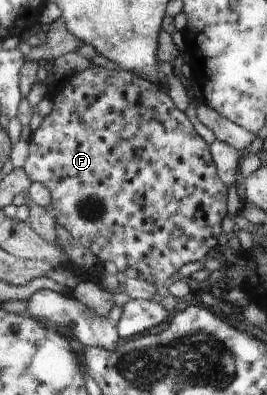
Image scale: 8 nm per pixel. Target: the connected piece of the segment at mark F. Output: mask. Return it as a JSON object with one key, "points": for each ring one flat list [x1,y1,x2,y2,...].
{"points":[[99,65,90,66,88,70,75,71,72,76,62,78,56,88,47,95,52,100,52,110,45,116,40,126,28,140,28,156,23,169,31,182,42,182,51,194,52,211,56,222,59,222,78,240,84,248,92,250,96,258,109,262,115,272,122,272,127,277,139,278,157,284,168,280,174,274,174,266,184,266,196,260,202,260,208,250,218,244,222,234,222,218,226,216,226,186,216,176,216,167,210,156,210,147,192,128,188,118,172,102,172,99,154,82,143,79,130,71,111,70]]}

